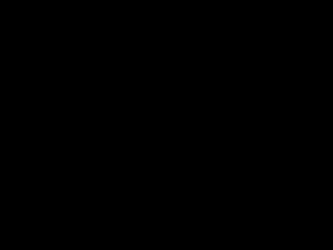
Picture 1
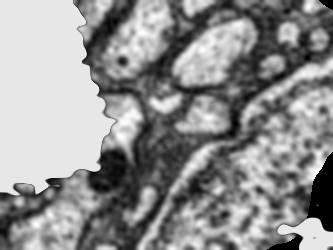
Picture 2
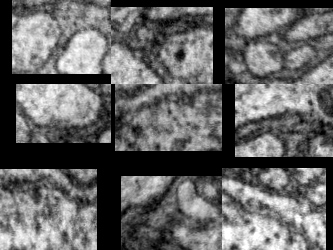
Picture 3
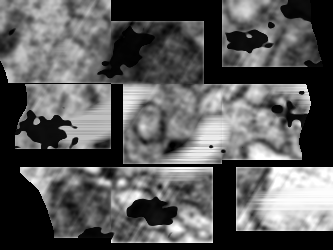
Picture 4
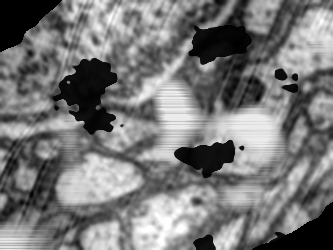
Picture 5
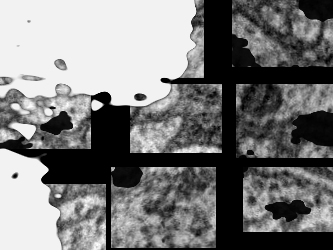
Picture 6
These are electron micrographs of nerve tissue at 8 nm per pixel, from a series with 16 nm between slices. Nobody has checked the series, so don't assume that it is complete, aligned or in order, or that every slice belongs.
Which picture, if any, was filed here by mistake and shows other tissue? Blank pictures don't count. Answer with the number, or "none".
4

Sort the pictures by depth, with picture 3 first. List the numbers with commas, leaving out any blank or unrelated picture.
3, 2, 5, 6

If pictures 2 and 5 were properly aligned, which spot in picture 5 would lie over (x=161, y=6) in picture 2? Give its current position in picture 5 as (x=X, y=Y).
(x=138, y=238)

